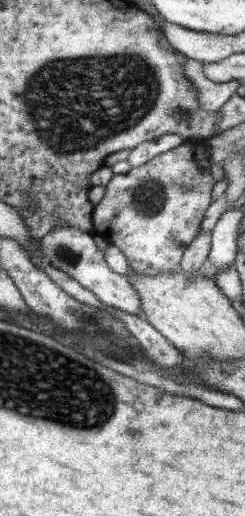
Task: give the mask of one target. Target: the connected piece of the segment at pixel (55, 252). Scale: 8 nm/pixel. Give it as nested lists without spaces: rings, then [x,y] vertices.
[[[53,224],[49,231],[40,239],[42,258],[53,269],[58,269],[72,277],[81,287],[95,294],[95,297],[106,306],[137,315],[140,301],[137,292],[130,286],[126,276],[113,272],[103,260],[103,251],[97,248],[91,233],[82,232],[67,224]]]

